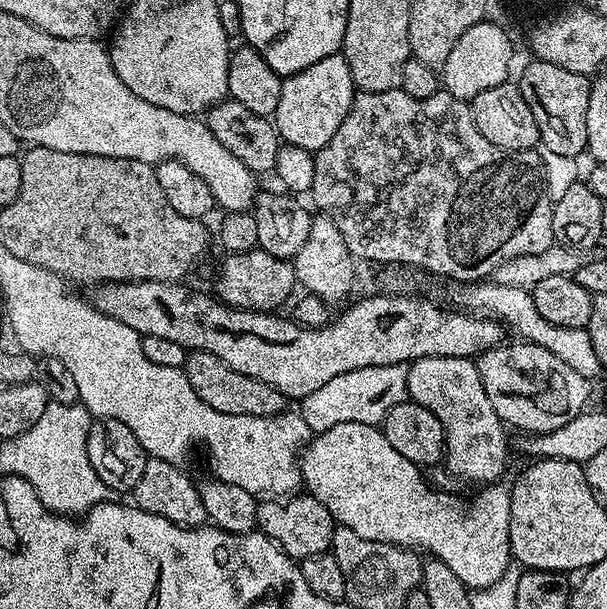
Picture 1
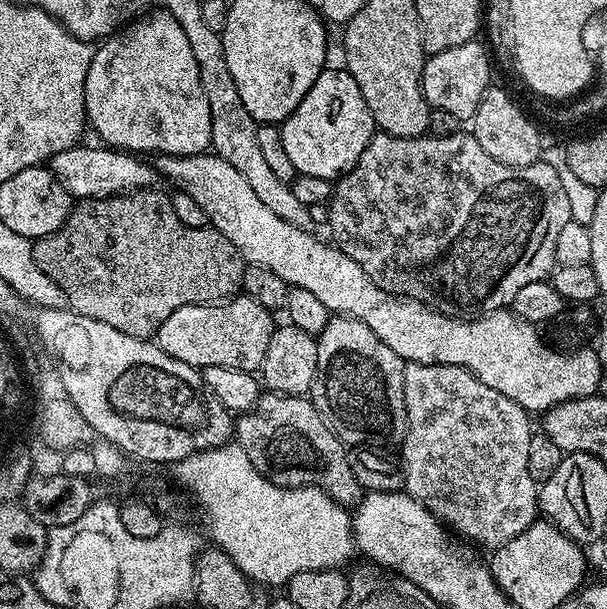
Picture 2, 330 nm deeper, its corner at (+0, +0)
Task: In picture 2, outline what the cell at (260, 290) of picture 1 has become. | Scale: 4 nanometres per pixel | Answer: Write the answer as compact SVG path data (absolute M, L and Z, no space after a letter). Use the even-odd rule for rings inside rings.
M237 294L231 300L218 304L191 304L182 306L182 310L174 310L166 322L162 322L156 331L154 342L170 358L178 362L186 362L186 366L203 370L206 366L222 366L229 370L246 370L256 374L264 367L266 350L270 347L270 338L278 327L277 321L272 321L273 313L269 309L258 306L254 298Z

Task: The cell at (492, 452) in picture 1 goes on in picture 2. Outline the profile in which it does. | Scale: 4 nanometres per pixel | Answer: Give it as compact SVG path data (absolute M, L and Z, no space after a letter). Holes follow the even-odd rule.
M405 363L404 389L406 390L406 418L408 419L408 433L402 445L402 467L404 470L403 491L415 498L424 508L428 508L441 524L447 526L453 533L459 534L465 541L479 546L481 549L495 550L501 548L510 538L518 538L522 530L532 525L538 516L538 480L532 477L532 468L528 465L528 443L532 436L528 433L529 413L524 411L518 402L506 399L498 390L486 386L466 368L459 368L453 364L413 364Z

